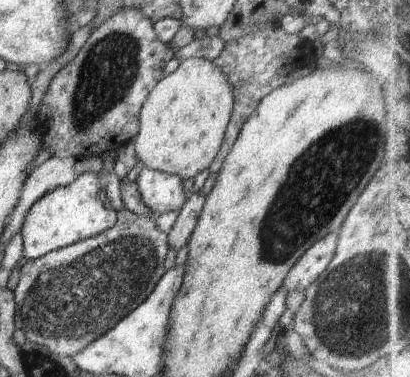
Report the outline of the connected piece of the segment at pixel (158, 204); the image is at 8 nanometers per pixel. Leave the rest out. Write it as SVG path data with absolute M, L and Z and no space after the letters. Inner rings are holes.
M144 167L135 177L143 203L155 216L179 211L187 201L183 180L178 175Z

